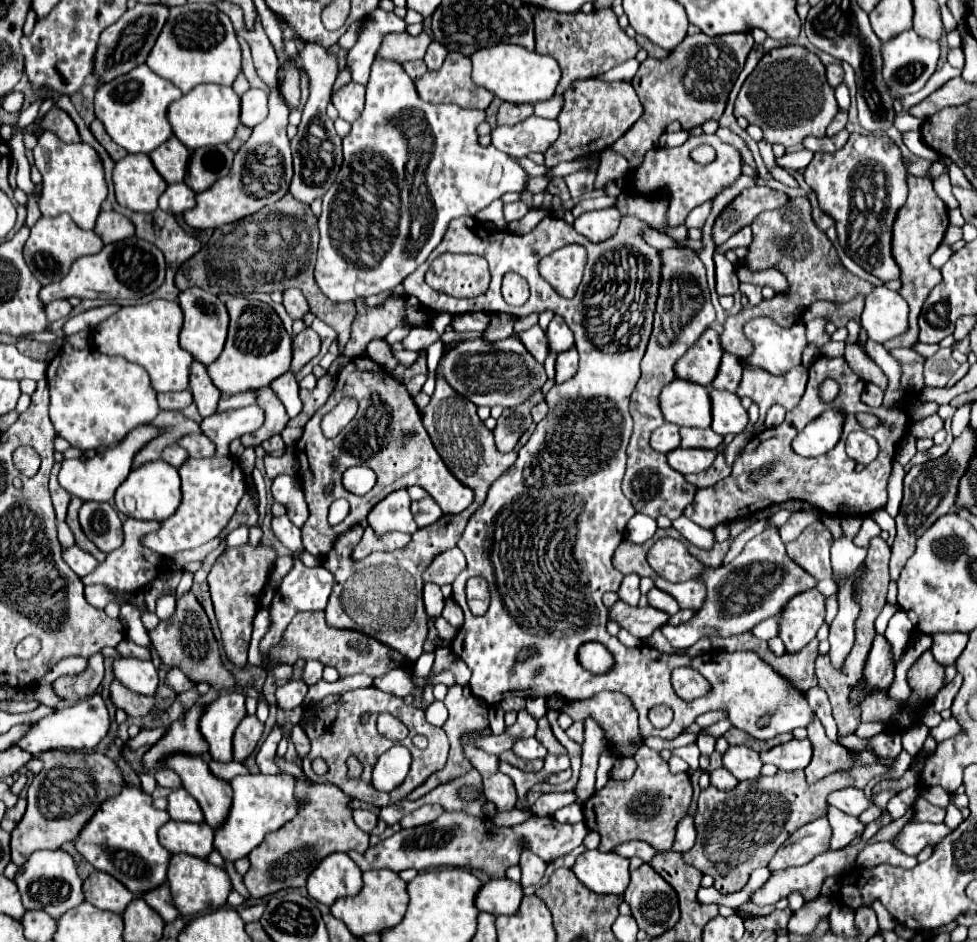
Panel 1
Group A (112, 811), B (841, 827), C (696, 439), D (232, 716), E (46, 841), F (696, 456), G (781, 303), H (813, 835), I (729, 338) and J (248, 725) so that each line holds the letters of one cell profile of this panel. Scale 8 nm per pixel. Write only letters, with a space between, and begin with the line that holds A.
A
B
C
D
E
F
G I
H
J

